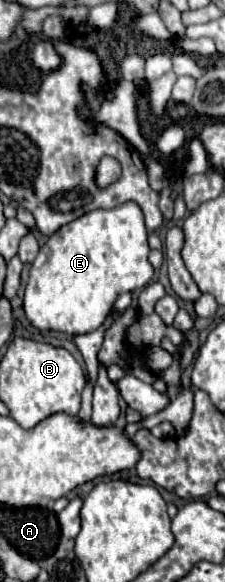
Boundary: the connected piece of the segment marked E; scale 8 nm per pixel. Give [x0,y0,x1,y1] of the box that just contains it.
[23,201,153,335]

